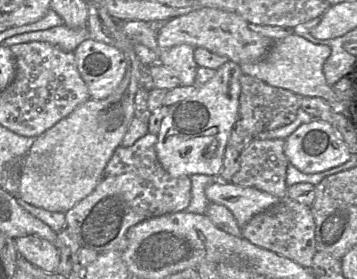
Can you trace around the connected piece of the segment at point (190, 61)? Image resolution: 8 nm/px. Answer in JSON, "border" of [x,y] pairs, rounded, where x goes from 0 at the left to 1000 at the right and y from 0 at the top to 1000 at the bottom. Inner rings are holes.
{"border":[[[504,158],[473,176],[451,176],[445,222],[493,258],[507,308],[541,305],[555,233],[543,211],[546,168],[529,158]]]}

